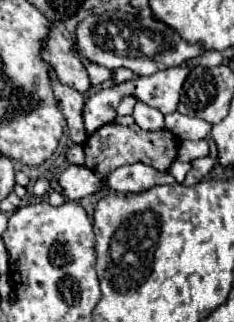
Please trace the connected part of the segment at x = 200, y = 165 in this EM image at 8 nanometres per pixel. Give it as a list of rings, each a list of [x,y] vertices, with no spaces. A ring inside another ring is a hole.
[[[212,139],[208,140],[210,153],[208,156],[196,159],[191,163],[191,169],[187,173],[183,185],[190,186],[198,183],[215,166],[217,147]]]

